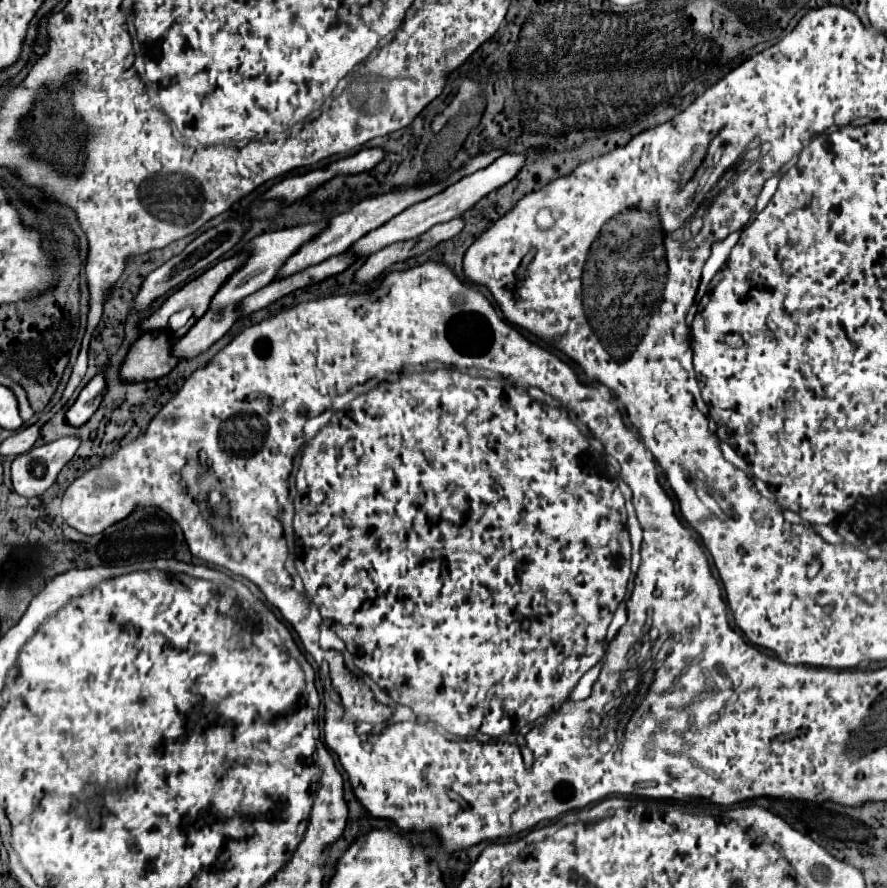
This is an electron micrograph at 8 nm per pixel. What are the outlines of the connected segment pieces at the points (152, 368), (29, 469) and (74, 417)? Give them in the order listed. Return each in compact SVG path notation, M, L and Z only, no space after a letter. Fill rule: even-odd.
M149 331L129 347L119 367L119 379L123 383L153 381L167 375L175 365L177 359L171 357L171 337L167 331Z
M61 437L15 457L11 463L11 481L15 491L23 497L37 497L47 491L63 465L75 455L77 447L77 437Z
M97 375L83 387L77 401L65 413L67 423L71 427L85 425L89 421L89 417L97 411L101 399L103 399L103 393L105 393L105 381L103 381L103 375Z

